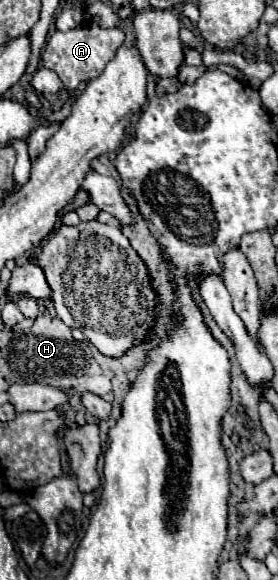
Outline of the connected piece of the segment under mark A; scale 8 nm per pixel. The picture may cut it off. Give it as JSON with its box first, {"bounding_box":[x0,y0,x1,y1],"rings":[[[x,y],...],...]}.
{"bounding_box":[41,23,125,93],"rings":[[[89,23],[87,27],[77,27],[73,31],[55,31],[51,39],[45,45],[45,51],[41,55],[41,61],[45,67],[53,69],[61,81],[65,83],[65,89],[73,93],[73,89],[81,81],[91,81],[101,75],[105,65],[115,57],[115,51],[123,45],[125,35],[121,29],[103,29],[99,25]]]}

